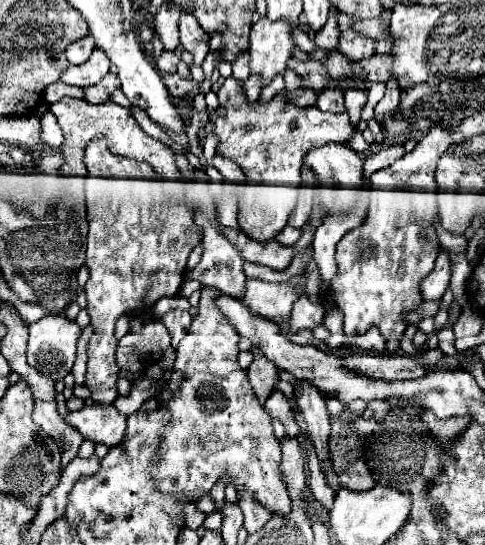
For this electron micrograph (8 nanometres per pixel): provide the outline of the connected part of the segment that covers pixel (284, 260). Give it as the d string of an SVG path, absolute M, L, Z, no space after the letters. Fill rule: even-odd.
M228 227L224 229L226 229L226 237L230 237L230 241L238 245L238 249L242 249L242 257L246 257L246 261L268 265L274 271L284 271L290 265L290 259L294 255L292 247L280 245L278 241L268 241L266 245L258 245L256 241L250 241L242 231Z

